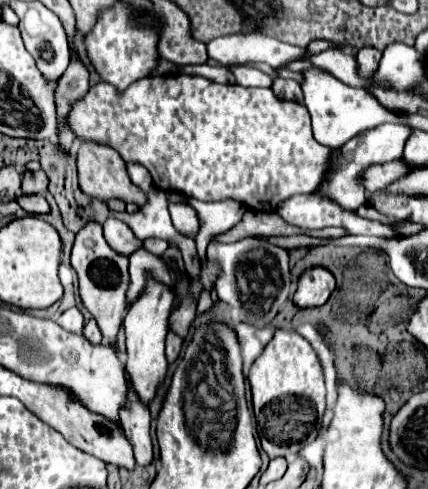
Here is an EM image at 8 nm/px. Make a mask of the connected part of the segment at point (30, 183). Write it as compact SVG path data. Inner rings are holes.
M42 169L38 171L26 171L22 177L22 193L32 195L32 193L46 193L48 187L48 177Z

